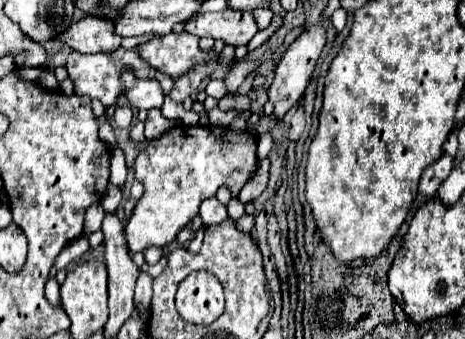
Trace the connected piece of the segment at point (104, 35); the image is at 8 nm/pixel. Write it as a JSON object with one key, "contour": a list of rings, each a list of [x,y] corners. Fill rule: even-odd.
{"contour":[[[81,18],[59,34],[57,40],[81,54],[111,52],[121,44],[121,36],[115,34],[115,26],[103,18]]]}

